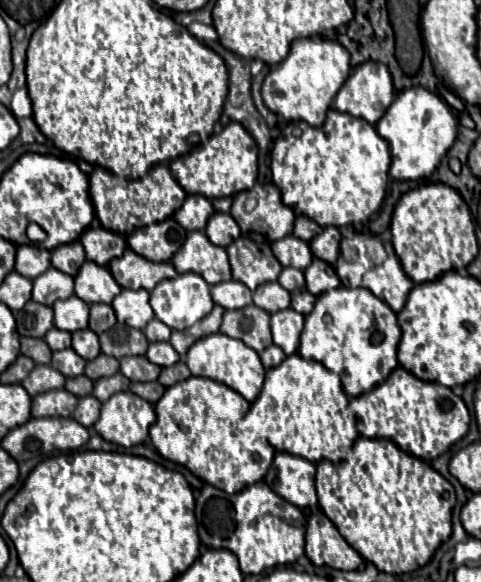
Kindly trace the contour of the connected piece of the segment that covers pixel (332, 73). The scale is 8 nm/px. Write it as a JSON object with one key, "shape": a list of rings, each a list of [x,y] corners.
{"shape":[[[321,36],[294,40],[290,54],[284,62],[276,64],[262,84],[262,98],[268,110],[284,116],[286,120],[304,120],[314,128],[320,128],[326,120],[326,112],[332,106],[336,92],[350,76],[348,50],[337,40]]]}

